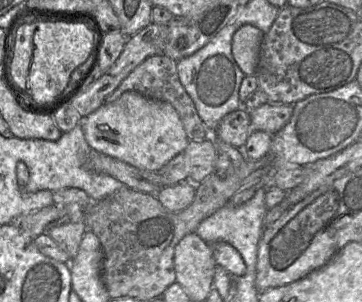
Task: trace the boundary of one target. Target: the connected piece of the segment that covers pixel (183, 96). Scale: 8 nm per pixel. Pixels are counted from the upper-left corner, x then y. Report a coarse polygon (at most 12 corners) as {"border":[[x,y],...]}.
{"border":[[154,55],[107,98],[135,91],[170,103],[189,141],[210,136],[182,86],[177,62]]}

